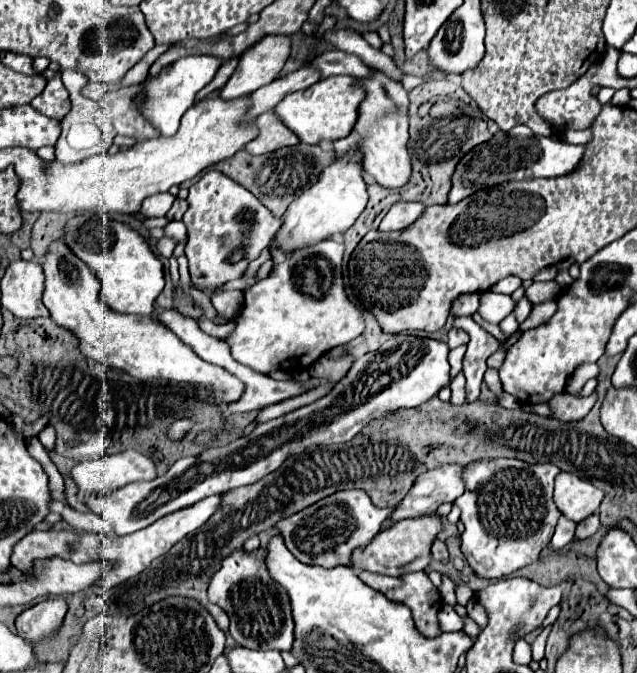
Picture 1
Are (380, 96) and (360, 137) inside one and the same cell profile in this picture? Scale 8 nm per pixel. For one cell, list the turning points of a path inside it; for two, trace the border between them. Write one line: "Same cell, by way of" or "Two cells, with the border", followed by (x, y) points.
Same cell, by way of (371, 117)

